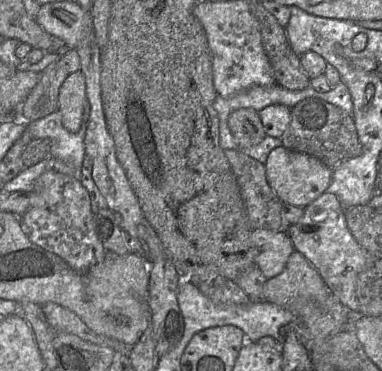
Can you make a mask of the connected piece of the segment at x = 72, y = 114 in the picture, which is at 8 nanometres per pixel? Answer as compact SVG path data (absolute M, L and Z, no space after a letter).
M81 71L70 73L59 90L59 107L64 127L78 132L83 122L84 105L87 102L85 77Z

